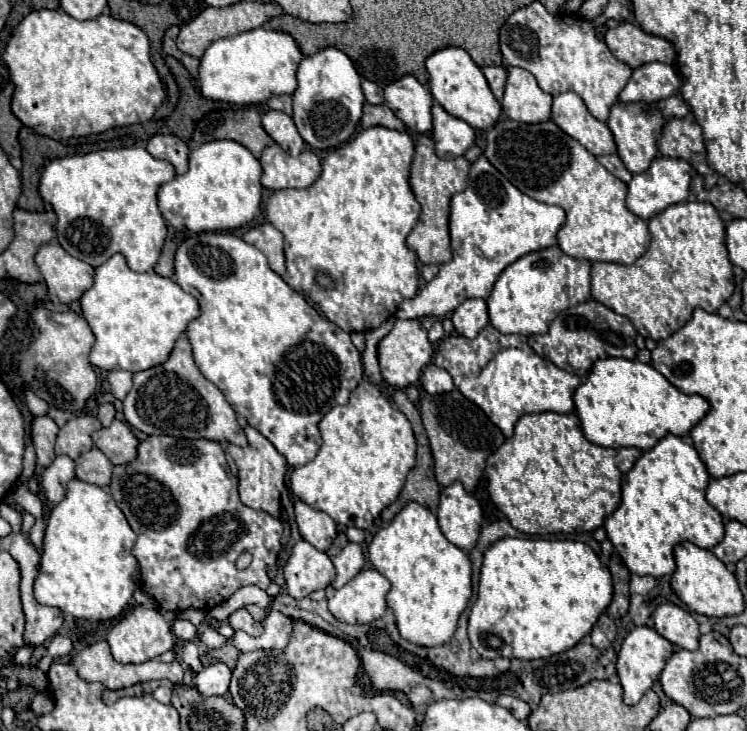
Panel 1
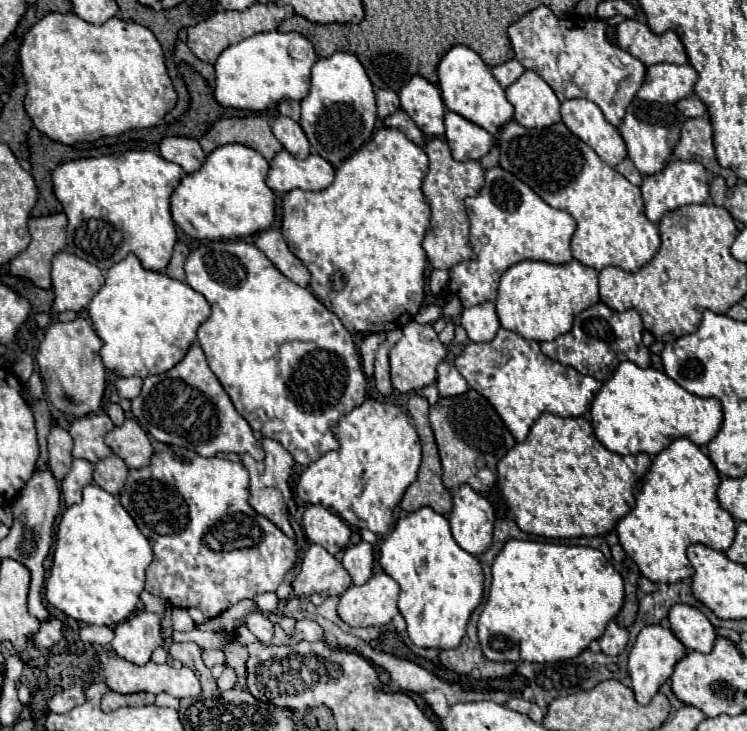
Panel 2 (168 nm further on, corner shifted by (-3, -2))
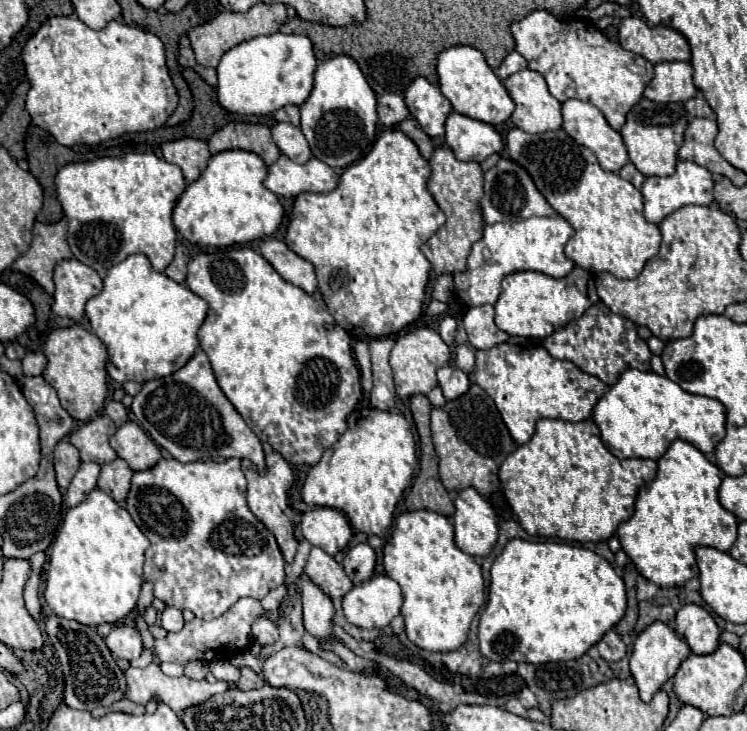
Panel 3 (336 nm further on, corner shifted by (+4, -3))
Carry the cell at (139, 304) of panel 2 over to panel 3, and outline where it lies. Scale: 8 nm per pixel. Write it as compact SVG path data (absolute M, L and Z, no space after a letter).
M137 253L137 255L129 255L125 261L113 265L107 271L103 279L103 291L97 297L87 301L85 315L93 327L93 333L107 345L107 353L109 353L107 373L119 383L125 383L125 381L145 383L149 379L167 377L175 373L195 353L199 345L197 331L205 321L207 303L199 295L189 291L185 285L179 285L167 275L155 271L149 259Z

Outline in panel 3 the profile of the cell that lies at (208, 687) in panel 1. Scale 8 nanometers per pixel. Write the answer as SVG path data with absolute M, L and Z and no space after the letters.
M211 661L209 669L215 675L215 679L219 679L219 681L237 683L237 679L239 679L239 669L235 665L231 665L229 661Z

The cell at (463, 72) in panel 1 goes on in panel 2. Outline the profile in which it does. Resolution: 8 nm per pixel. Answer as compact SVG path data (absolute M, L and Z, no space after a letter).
M454 46L438 66L440 92L448 110L484 126L490 134L498 134L498 130L508 124L514 116L514 106L508 102L502 86L494 78L492 70L482 62L482 58L468 46Z

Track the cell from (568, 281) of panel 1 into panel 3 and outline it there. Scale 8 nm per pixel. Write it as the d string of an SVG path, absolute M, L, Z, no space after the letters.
M575 267L569 275L555 279L549 277L545 273L537 273L537 271L515 271L509 273L503 283L501 283L501 295L495 303L495 323L501 331L505 331L511 337L535 337L535 339L545 339L549 335L553 335L553 331L559 331L561 327L569 325L573 319L579 319L583 315L583 311L587 307L593 305L591 297L589 297L589 281L591 275L589 271Z

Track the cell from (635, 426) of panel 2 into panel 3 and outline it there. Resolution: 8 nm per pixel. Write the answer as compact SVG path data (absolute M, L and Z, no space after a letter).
M625 369L619 375L619 381L595 405L593 421L601 431L601 439L605 447L609 447L609 451L619 459L643 457L643 459L657 461L675 439L683 439L687 443L693 443L699 451L711 453L715 445L725 437L725 407L717 399L691 395L667 377L657 375L653 371L639 371L639 369Z

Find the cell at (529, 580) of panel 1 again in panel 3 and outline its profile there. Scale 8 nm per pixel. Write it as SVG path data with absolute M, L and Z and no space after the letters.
M511 539L491 567L489 599L479 619L481 655L499 663L549 663L577 659L585 655L587 649L605 635L605 631L619 623L619 619L625 615L625 607L627 597L623 579L597 553L585 547L573 547L555 541L531 543L523 539Z

